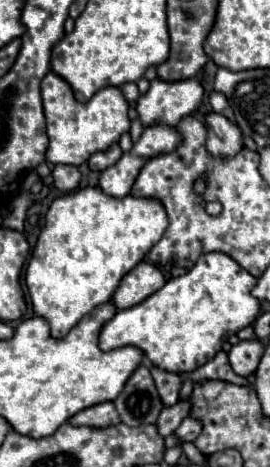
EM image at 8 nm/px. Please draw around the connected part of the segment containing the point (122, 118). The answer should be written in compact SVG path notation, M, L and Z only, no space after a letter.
M48 72L42 80L42 100L44 100L44 114L46 114L46 128L48 128L48 150L46 160L52 164L84 164L94 152L110 148L118 138L130 130L128 118L128 100L118 86L106 86L92 96L88 102L78 102L72 94L70 84L54 74Z

